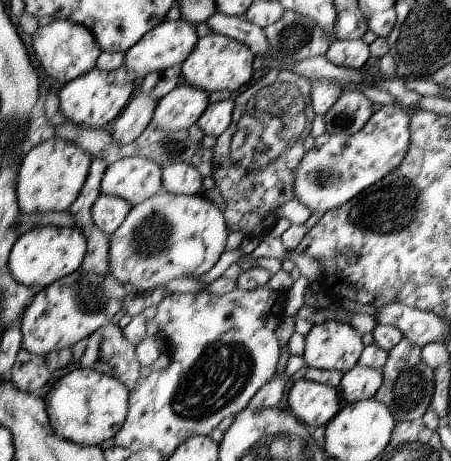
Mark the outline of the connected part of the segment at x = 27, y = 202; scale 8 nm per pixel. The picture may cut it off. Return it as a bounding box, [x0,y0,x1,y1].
[17,136,92,213]

